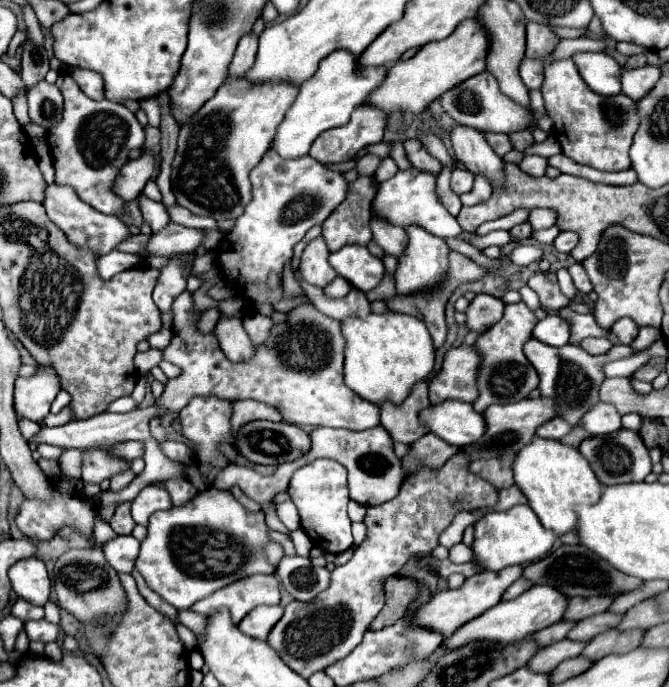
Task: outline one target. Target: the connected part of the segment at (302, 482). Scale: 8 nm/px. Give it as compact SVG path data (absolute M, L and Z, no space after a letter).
M322 458L306 464L292 476L288 492L298 508L302 530L312 538L314 546L332 554L340 554L352 548L354 540L350 532L350 518L346 514L346 504L350 502L346 488L346 468L340 462Z

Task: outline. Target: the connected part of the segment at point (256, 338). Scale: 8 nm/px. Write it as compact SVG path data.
M262 314L244 316L242 324L244 324L244 330L248 332L252 344L262 344L272 328L272 320L268 316L262 316Z

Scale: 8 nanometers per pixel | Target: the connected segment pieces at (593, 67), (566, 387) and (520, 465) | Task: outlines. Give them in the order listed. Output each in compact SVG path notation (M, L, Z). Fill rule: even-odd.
M576 52L572 56L584 82L602 96L620 94L620 64L606 52Z
M536 338L526 340L524 344L524 356L530 360L530 364L536 368L538 376L540 376L540 386L538 390L542 392L542 396L554 398L554 402L558 404L558 416L564 418L568 424L576 426L578 420L600 402L598 398L598 388L604 380L602 374L602 364L610 362L610 360L620 360L620 358L628 358L636 354L634 348L630 346L612 346L606 354L600 356L590 356L582 346L574 346L574 344L566 344L562 348L554 348L548 344L542 344Z
M534 436L532 442L518 452L514 478L542 526L552 530L556 536L576 528L576 504L596 504L596 500L600 500L600 492L604 492L604 486L596 480L592 468L588 468L588 460L584 460L576 448L540 436Z

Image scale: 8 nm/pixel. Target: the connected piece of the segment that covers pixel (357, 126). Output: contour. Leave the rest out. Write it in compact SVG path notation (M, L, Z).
M370 106L356 108L352 120L344 128L332 128L332 132L324 132L324 136L314 140L310 156L322 164L348 162L364 146L378 144L382 140L384 126L384 112Z

